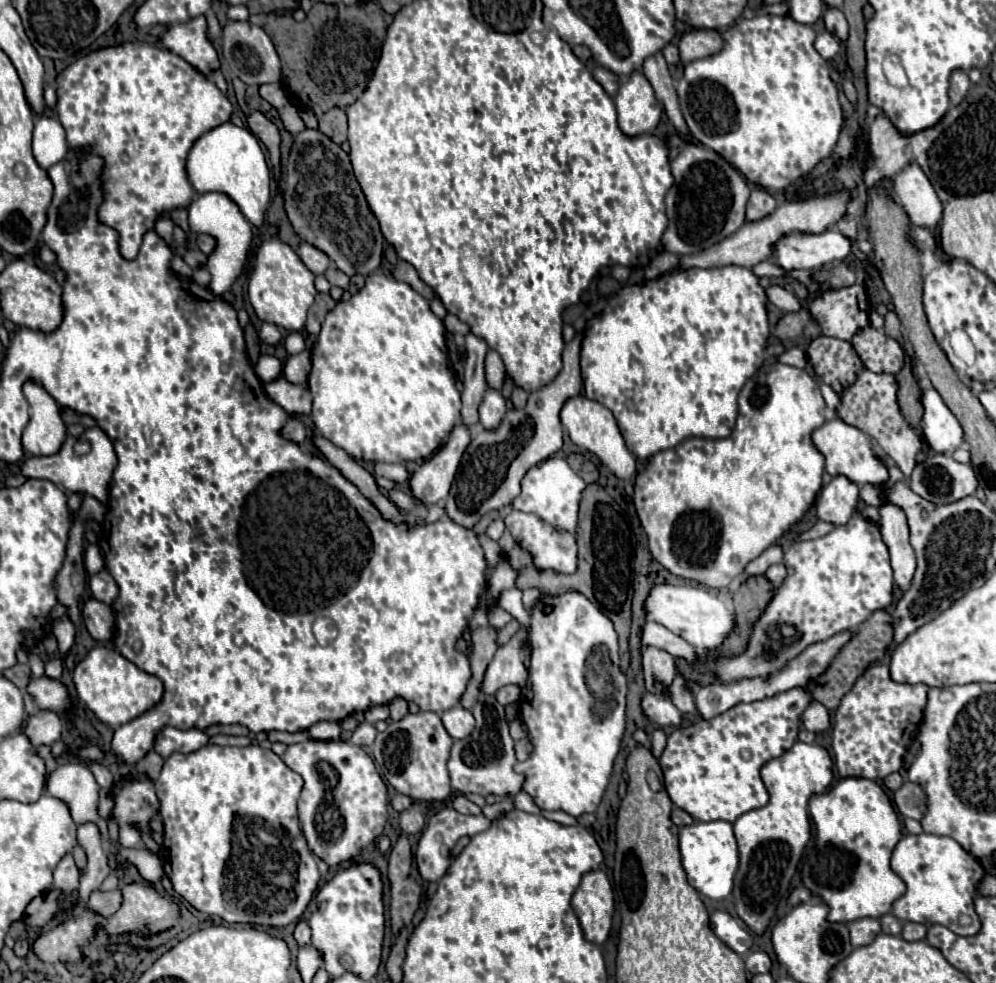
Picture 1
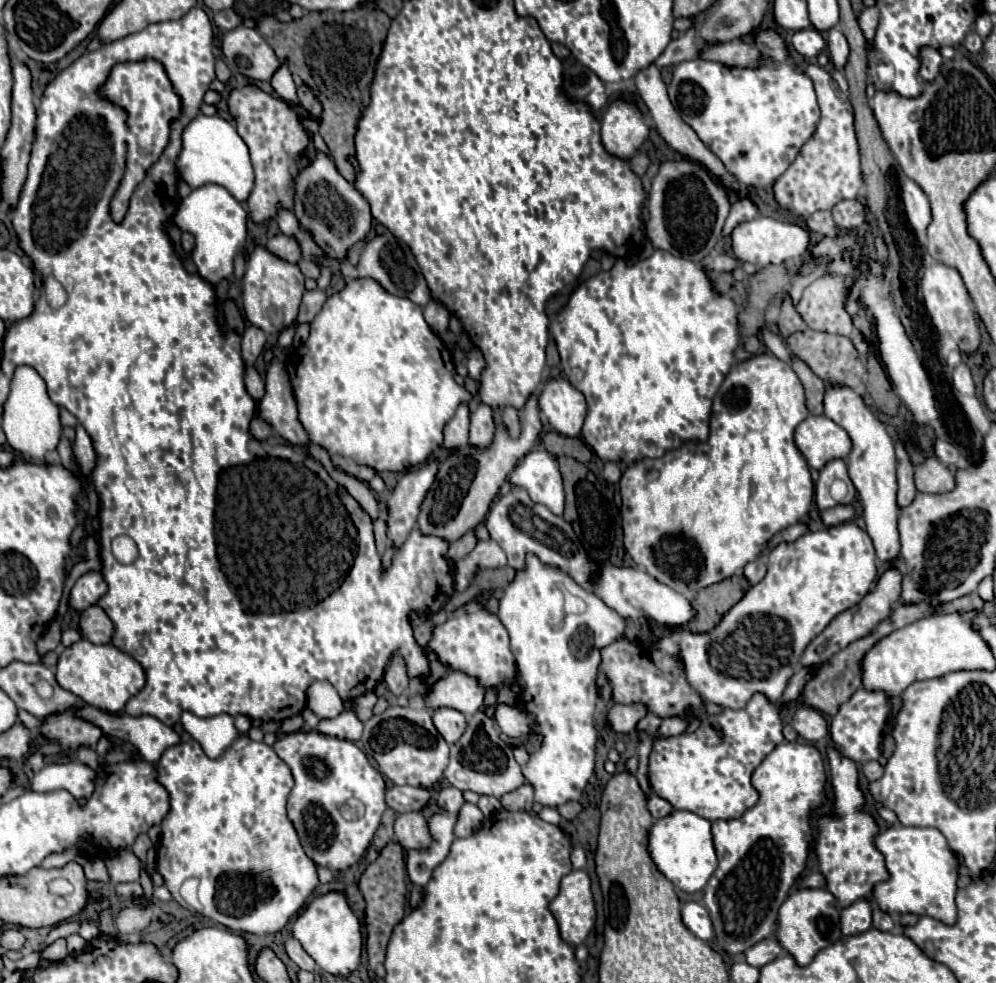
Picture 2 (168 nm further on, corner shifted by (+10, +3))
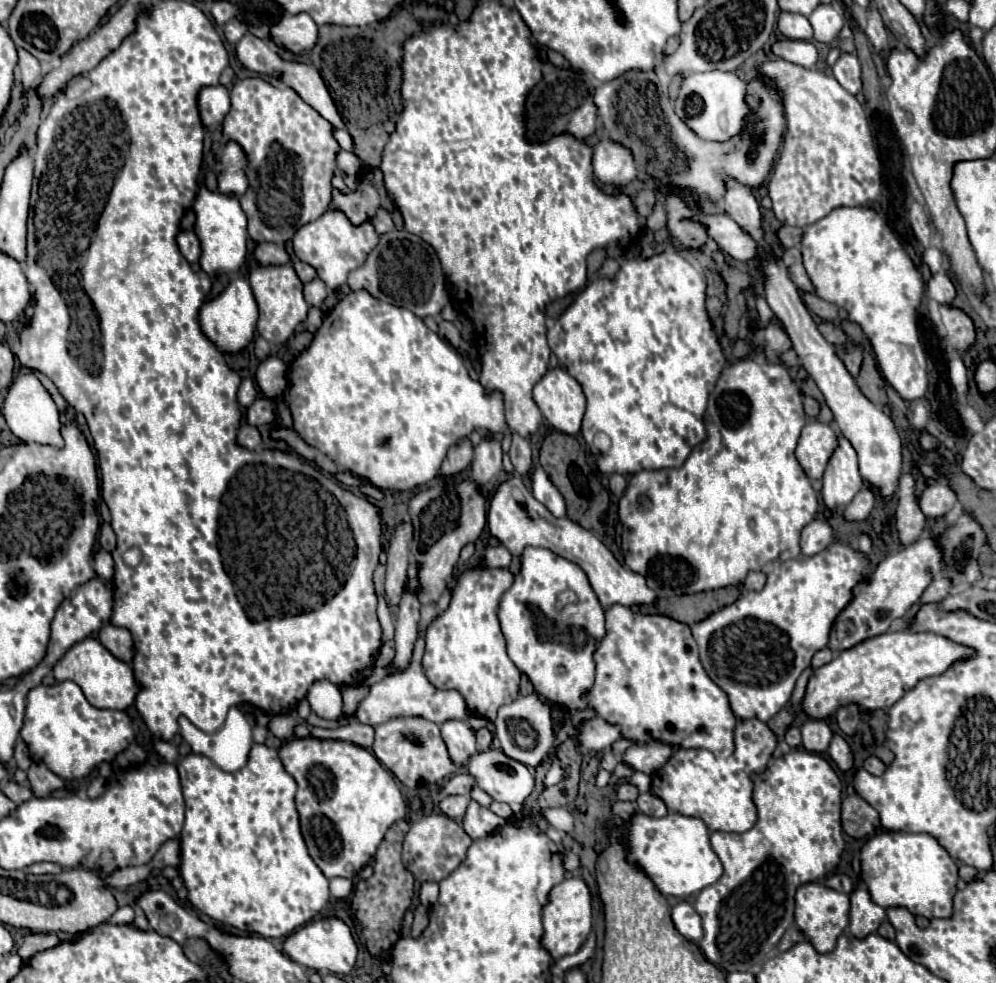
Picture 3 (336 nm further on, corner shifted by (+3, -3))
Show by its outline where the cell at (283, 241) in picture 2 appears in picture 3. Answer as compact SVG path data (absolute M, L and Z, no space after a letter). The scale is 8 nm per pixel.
M261 242L255 250L255 256L263 266L267 266L267 264L289 264L291 262L285 246L273 244L273 242Z

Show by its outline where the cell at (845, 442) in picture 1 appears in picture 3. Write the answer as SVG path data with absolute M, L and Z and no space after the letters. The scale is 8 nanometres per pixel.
M809 422L801 430L801 438L795 450L799 464L803 466L809 478L823 478L825 466L833 452L837 450L837 432L821 422Z

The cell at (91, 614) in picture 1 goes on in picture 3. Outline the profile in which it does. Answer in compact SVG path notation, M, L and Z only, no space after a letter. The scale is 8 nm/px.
M105 624L99 632L99 642L103 646L107 646L107 650L111 650L111 654L115 654L115 658L123 660L123 662L131 662L133 658L133 640L131 634L119 626L113 624Z

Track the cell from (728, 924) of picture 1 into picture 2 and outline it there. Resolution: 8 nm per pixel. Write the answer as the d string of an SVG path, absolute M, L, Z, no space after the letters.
M686 902L682 908L680 908L680 914L682 914L682 922L684 926L698 938L710 942L714 938L714 932L712 932L712 922L710 922L710 916L708 916L708 910L698 904L698 902Z

